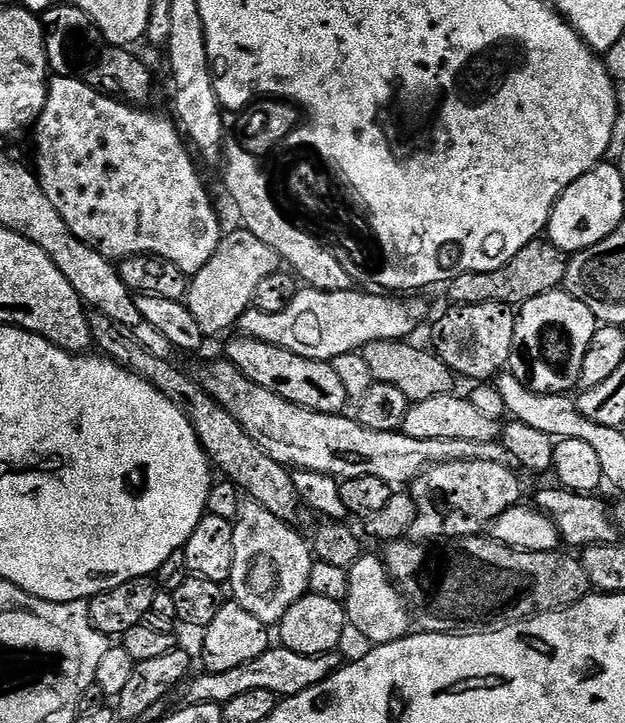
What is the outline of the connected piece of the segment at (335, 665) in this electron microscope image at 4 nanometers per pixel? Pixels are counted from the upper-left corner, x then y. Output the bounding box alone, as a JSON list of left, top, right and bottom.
[182,646,341,706]

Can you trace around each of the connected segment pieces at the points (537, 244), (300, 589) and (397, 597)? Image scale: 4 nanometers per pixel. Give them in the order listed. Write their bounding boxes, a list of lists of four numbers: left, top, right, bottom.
[[446,238,569,306],[230,499,314,626],[346,555,414,645]]

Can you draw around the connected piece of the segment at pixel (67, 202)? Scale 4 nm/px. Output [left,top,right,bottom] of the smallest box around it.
[34,75,222,277]

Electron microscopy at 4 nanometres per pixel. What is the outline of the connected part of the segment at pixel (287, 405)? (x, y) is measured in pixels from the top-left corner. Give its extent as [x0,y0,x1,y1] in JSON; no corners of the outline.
[198,358,510,486]

